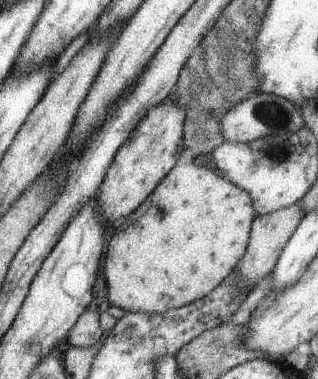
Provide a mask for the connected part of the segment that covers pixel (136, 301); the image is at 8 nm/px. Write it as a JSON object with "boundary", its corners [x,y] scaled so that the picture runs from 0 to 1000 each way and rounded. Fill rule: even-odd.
{"boundary":[[[626,427],[607,433],[566,433],[557,430],[516,472],[484,496],[484,507],[472,517],[459,517],[459,528],[396,575],[384,596],[358,612],[346,636],[340,636],[340,660],[333,660],[333,675],[327,681],[327,728],[333,731],[333,752],[340,768],[340,789],[346,802],[358,810],[390,815],[396,826],[440,823],[440,826],[494,826],[525,823],[531,815],[563,813],[629,786],[648,781],[682,760],[698,747],[704,734],[714,734],[733,720],[755,691],[755,681],[767,675],[774,654],[783,639],[789,594],[799,588],[802,575],[811,567],[799,557],[799,544],[786,512],[767,496],[730,485],[723,475],[711,472],[701,462],[679,449],[645,443]]]}

